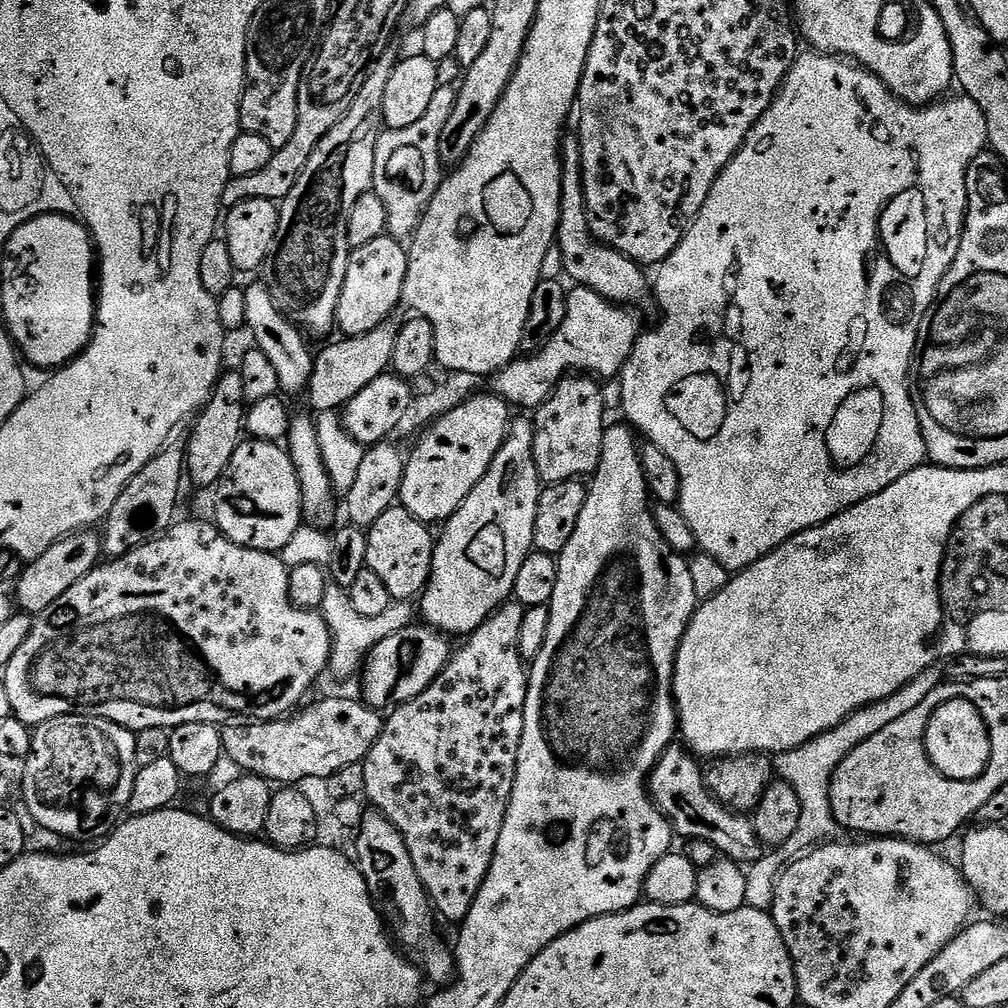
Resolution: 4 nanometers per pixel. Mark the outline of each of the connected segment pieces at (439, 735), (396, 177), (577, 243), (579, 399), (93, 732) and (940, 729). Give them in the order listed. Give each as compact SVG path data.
M515 598L500 605L482 626L478 626L463 641L460 649L453 651L448 657L448 664L437 677L430 682L428 688L422 690L413 700L405 704L395 705L387 713L386 719L380 725L380 733L364 761L364 791L367 803L375 811L381 812L393 826L402 834L406 842L406 850L410 850L410 862L414 862L414 870L418 870L418 878L422 878L422 886L428 891L428 898L432 907L441 917L448 920L462 922L466 914L470 914L470 906L474 906L474 898L490 870L490 862L494 858L494 850L498 846L498 834L502 834L502 822L506 818L508 799L512 797L514 774L516 773L516 759L518 746L522 742L522 726L524 725L524 703L528 689L528 674L525 661L517 650L518 630L522 628L524 605Z
M441 84L434 98L430 98L426 114L422 114L418 122L405 128L388 128L376 137L371 191L382 198L382 206L386 206L388 215L388 232L397 238L408 238L415 233L420 217L440 187L442 165L438 158L438 134L442 134L442 126L455 101L456 88L451 84Z
M565 135L562 140L562 198L560 199L560 213L558 214L558 230L554 247L562 254L563 275L569 276L573 285L594 290L594 294L602 294L602 298L617 301L625 306L644 304L650 300L650 276L643 267L626 254L614 250L609 244L602 244L595 239L588 230L588 217L584 210L584 187L580 184L580 138L579 135Z
M580 374L565 376L548 399L535 409L532 430L534 462L545 485L591 477L596 471L604 441L604 396L595 379Z
M59 716L47 720L31 733L31 752L23 761L24 781L20 788L24 791L24 804L28 812L48 832L56 836L69 836L80 840L92 836L104 824L112 808L123 809L127 805L134 786L138 765L134 754L135 735L129 728L118 726L97 716Z
M951 699L940 704L927 723L924 745L931 764L944 777L954 781L970 781L980 777L989 762L990 740L979 705L970 703L968 699Z

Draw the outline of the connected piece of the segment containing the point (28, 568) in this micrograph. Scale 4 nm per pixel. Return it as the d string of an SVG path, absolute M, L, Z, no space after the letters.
M91 527L81 528L79 532L72 532L54 542L37 560L29 560L23 565L24 573L16 580L16 592L14 591L14 604L21 613L35 614L46 610L74 582L78 582L87 572L95 568L102 556L102 536L99 531Z

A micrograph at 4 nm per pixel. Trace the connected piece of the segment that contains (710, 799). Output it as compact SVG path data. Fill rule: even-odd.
M669 746L648 773L648 794L656 809L672 823L677 837L684 836L685 841L702 838L702 842L710 842L721 857L734 860L741 866L753 864L762 855L762 845L751 819L745 813L734 812L716 801L704 781L701 761L687 747L676 747Z

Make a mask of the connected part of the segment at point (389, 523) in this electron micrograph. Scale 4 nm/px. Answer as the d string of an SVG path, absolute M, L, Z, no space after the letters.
M393 506L367 529L366 567L374 570L378 578L390 590L393 601L408 600L423 593L431 575L434 532L424 521L414 518L403 506Z

